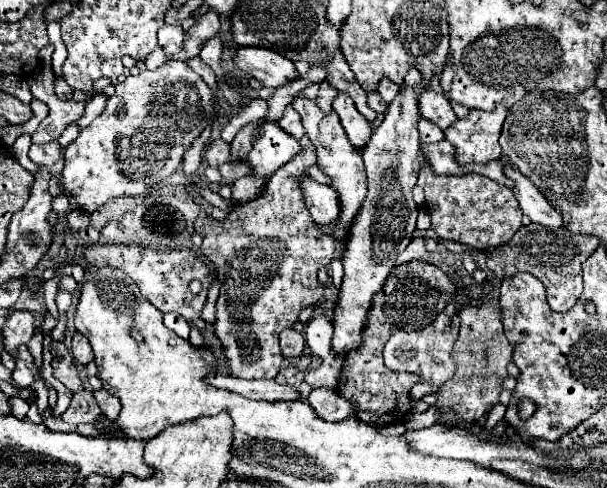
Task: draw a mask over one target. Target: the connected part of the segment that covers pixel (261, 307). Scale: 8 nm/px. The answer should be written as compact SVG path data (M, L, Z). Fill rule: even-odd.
M304 136L300 140L300 152L264 186L262 196L238 204L232 208L232 212L226 216L226 220L218 222L212 216L196 218L194 230L202 234L204 242L200 246L202 258L212 264L212 268L218 270L220 278L220 296L216 302L216 336L220 340L222 352L226 356L226 368L230 376L234 378L246 378L246 380L260 380L260 378L274 378L280 372L282 366L282 352L278 344L278 336L284 328L292 328L298 320L300 310L306 306L316 304L322 294L324 286L318 282L316 272L322 266L328 266L330 260L336 256L336 238L332 234L324 234L314 220L310 220L308 208L304 204L304 194L300 188L300 176L310 170L310 166L316 166L316 154L314 144Z

